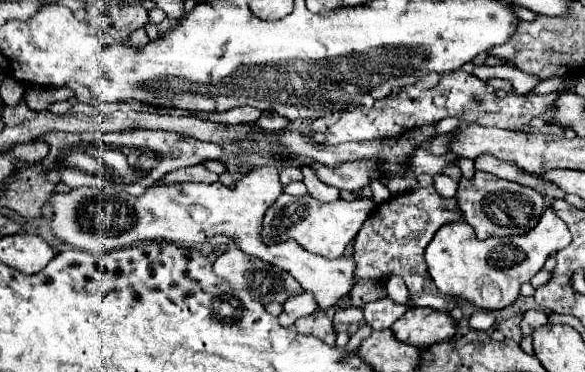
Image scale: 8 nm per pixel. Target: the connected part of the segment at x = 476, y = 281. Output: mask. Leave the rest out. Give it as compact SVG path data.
M546 209L532 231L506 239L490 237L486 241L478 241L474 229L466 221L446 223L428 243L424 259L428 275L444 295L462 297L476 307L496 311L514 303L520 285L530 281L542 269L550 253L558 253L562 247L568 247L568 227L552 209Z

